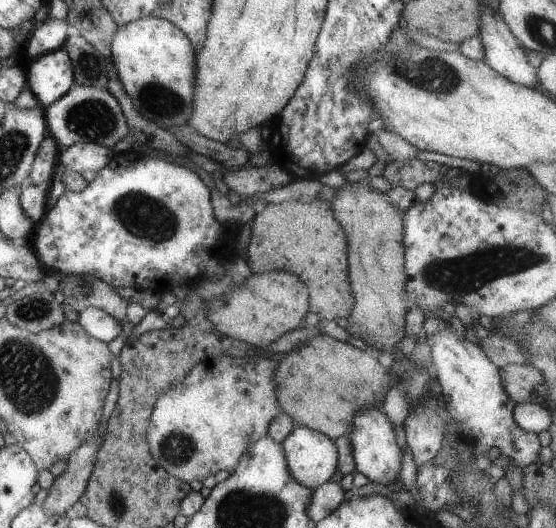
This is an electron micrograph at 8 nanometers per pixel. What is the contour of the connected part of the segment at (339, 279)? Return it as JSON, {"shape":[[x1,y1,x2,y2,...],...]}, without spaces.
{"shape":[[319,199,317,201,311,201,311,203,305,203,305,201,287,201,287,203,266,204,265,209,263,209,260,214,256,214,250,224,251,237,247,248,247,265,249,265,249,269,251,269,253,274,265,273,266,271,286,271,287,273,292,273,299,277,299,279,308,287,308,295,310,296,310,308,308,311,318,315,320,321,323,319,328,321,332,321,333,319,348,319,355,301,349,281,348,241,342,225,333,217,333,209,331,209,329,202]]}

